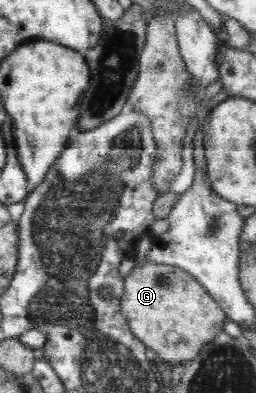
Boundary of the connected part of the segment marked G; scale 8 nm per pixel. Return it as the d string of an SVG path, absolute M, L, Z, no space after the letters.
M142 262L125 277L121 314L128 320L133 335L140 338L157 356L174 364L193 361L208 343L222 333L227 318L212 295L179 266Z

